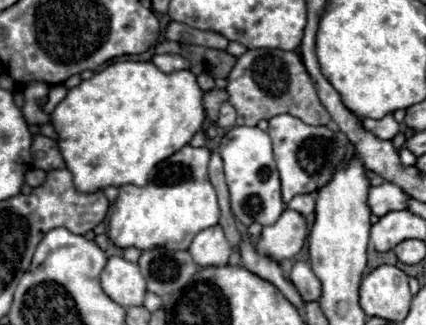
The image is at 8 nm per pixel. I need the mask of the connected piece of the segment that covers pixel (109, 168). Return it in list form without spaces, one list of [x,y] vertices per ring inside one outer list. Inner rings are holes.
[[[116,61],[70,89],[66,99],[54,109],[52,125],[60,135],[60,151],[66,167],[74,175],[74,185],[80,193],[106,189],[108,185],[146,185],[146,177],[154,165],[174,155],[192,141],[202,129],[206,111],[202,105],[204,91],[196,83],[192,71],[160,71],[152,61]]]

